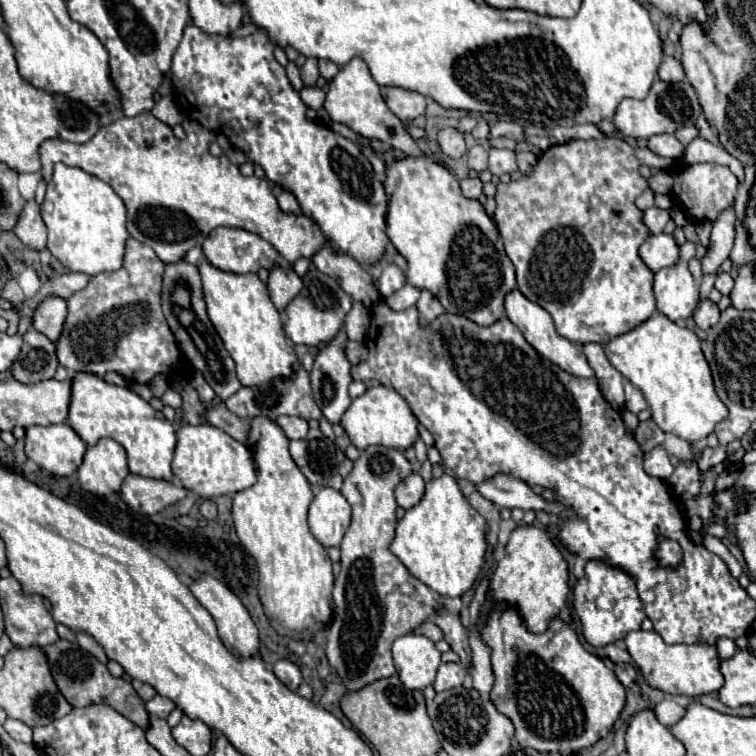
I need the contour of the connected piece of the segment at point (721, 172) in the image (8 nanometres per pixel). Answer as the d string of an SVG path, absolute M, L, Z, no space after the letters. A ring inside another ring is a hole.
M714 163L686 165L686 167L678 169L678 171L670 169L670 175L674 179L672 193L680 201L680 207L686 213L686 217L690 217L692 221L710 221L710 223L714 223L724 209L734 205L738 179L724 165L714 165Z

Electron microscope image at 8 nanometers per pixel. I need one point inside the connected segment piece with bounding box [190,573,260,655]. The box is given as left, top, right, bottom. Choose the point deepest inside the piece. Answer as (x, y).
(235, 626)

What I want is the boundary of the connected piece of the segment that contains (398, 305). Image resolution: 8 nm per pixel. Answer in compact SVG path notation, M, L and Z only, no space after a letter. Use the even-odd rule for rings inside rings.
M406 283L400 291L396 291L394 295L390 295L386 301L388 301L388 305L394 311L400 311L400 309L408 309L408 307L416 305L418 297L420 297L420 289L416 289L416 287L412 287L412 285Z

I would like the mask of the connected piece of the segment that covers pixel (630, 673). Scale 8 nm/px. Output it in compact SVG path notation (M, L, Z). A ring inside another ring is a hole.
M616 663L614 667L614 673L618 677L618 681L624 685L624 687L630 687L636 679L636 669L632 665L626 665L626 663Z

